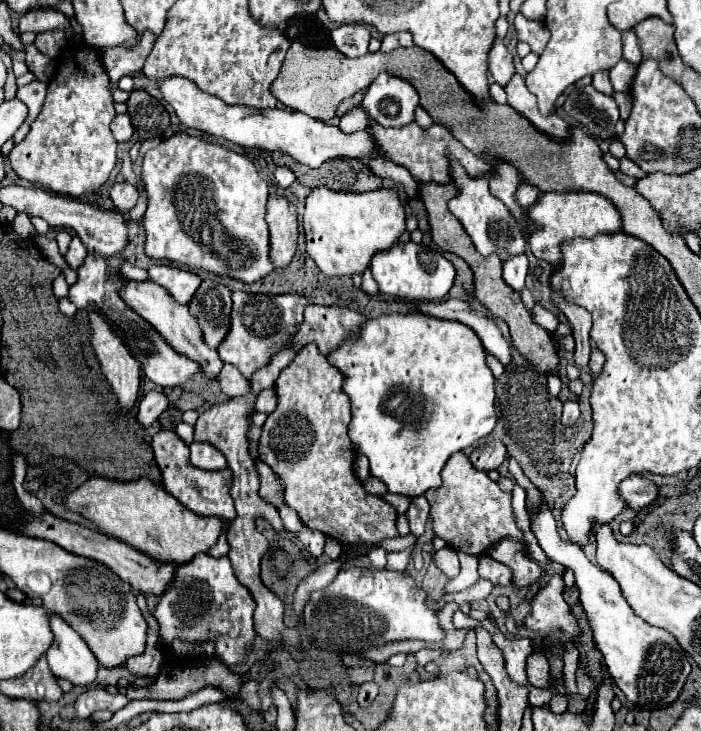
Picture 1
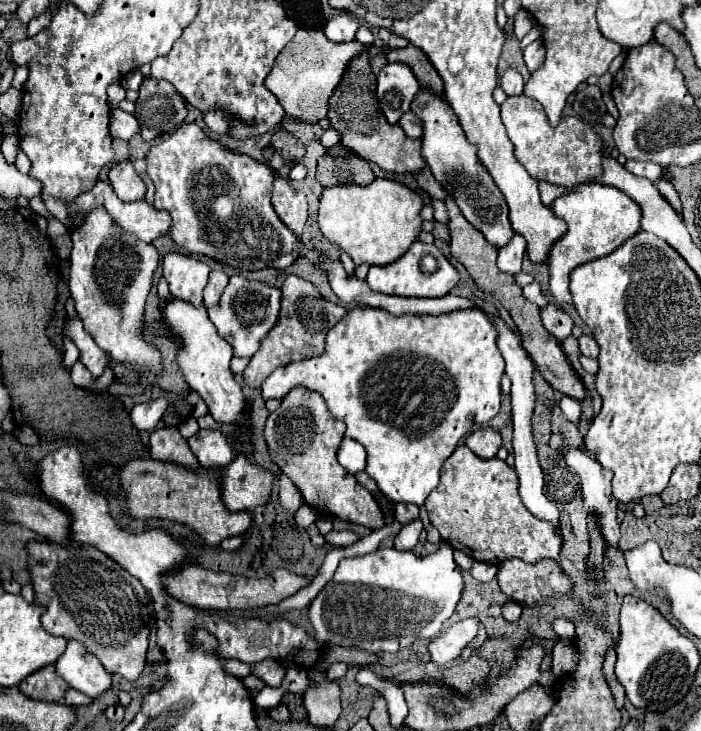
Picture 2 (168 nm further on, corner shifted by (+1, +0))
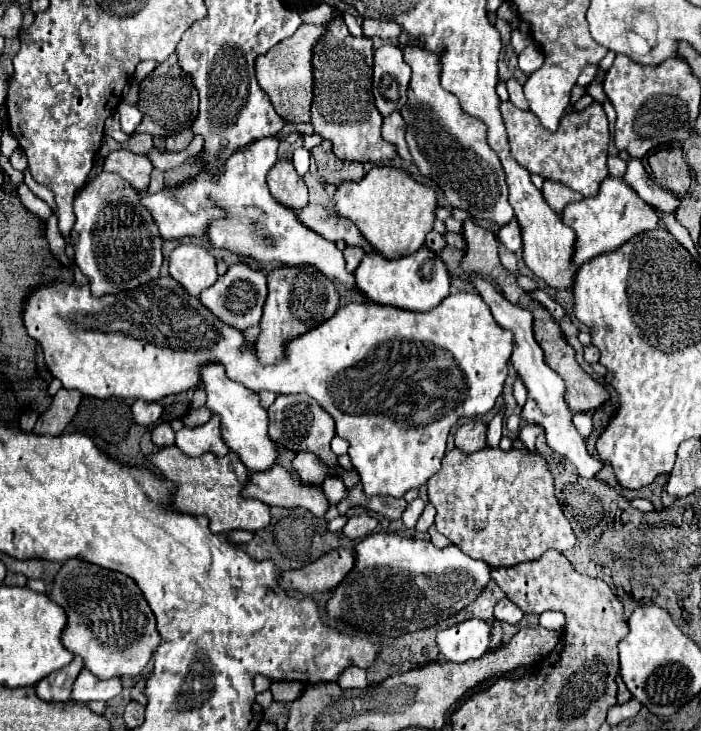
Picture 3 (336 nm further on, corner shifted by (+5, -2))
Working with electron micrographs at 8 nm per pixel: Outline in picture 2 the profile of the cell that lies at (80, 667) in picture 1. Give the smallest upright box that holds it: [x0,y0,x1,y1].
[55,641,113,699]

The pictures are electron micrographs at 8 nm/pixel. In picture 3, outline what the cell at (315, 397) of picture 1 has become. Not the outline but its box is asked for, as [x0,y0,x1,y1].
[267,395,341,469]

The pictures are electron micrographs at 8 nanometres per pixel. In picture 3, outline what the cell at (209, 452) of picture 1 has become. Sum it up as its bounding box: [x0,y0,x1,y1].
[175,415,229,457]

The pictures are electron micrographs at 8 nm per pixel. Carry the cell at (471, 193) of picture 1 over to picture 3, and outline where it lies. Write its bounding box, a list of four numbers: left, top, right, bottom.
[401,45,513,227]

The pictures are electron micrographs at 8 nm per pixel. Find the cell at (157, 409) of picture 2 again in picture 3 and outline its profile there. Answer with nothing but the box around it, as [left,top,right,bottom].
[131,399,163,425]

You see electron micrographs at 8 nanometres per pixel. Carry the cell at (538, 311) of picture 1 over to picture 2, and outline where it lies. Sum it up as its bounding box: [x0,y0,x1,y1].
[523,281,547,307]

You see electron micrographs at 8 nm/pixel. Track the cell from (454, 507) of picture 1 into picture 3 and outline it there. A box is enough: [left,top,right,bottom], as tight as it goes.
[427,447,575,567]

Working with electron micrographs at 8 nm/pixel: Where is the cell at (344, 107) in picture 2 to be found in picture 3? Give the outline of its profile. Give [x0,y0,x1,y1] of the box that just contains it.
[311,11,397,163]

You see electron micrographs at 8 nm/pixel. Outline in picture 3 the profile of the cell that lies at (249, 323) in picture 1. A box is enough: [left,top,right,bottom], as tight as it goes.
[201,265,267,331]

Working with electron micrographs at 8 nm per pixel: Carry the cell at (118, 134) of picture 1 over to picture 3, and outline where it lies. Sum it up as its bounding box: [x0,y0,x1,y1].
[119,103,141,135]

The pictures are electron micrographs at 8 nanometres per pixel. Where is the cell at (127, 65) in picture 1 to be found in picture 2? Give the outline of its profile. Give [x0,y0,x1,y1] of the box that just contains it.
[107,83,125,109]

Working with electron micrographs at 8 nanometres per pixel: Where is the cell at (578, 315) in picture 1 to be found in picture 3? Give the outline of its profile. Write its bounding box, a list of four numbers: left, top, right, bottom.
[561,177,659,267]

